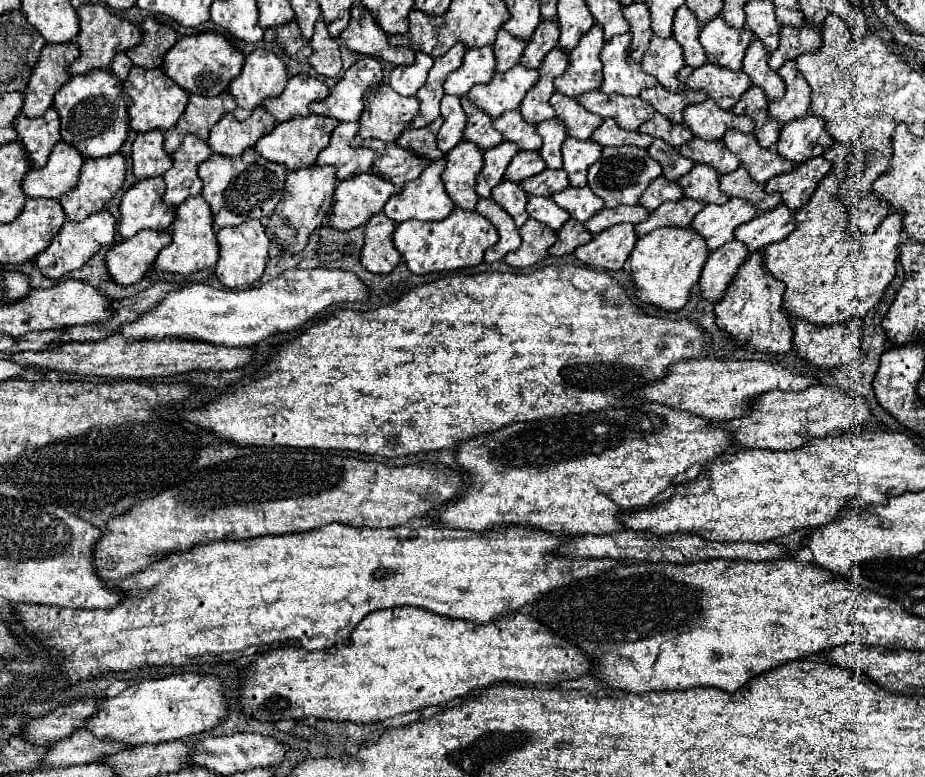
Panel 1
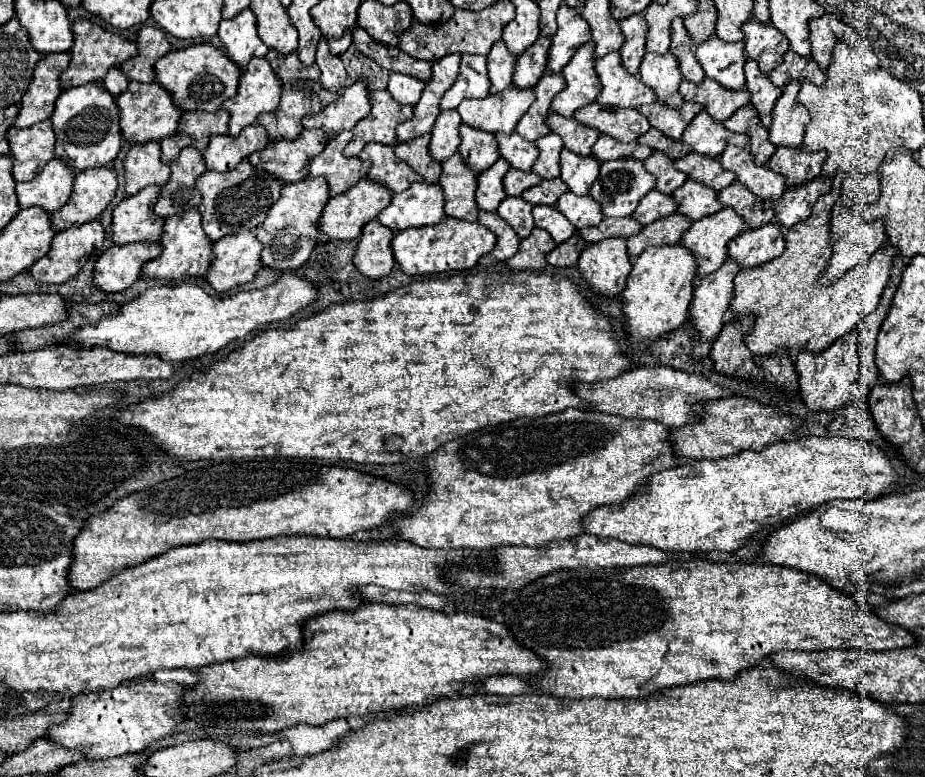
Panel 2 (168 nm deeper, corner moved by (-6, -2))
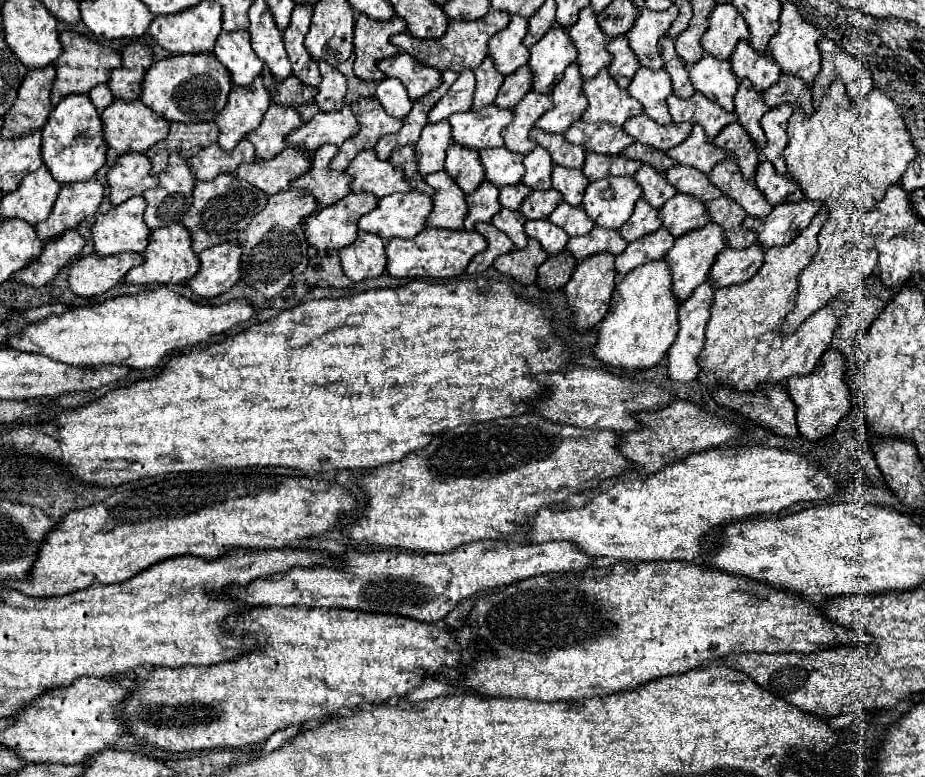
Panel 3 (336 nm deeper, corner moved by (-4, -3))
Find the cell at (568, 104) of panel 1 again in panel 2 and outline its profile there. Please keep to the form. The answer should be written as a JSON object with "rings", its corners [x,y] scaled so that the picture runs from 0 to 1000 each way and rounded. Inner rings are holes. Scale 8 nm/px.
{"rings":[[[592,145],[590,151],[590,161],[595,163],[597,171],[605,174],[608,181],[610,181],[610,189],[623,199],[638,199],[638,192],[642,187],[642,181],[649,176],[649,171],[644,166],[638,166],[638,163],[631,163],[627,161],[621,151],[612,153],[603,145]]]}

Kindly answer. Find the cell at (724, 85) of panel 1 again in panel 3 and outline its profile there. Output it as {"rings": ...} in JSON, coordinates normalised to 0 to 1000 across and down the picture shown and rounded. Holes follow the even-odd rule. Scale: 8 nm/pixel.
{"rings":[[[750,118],[746,126],[733,126],[726,121],[722,126],[722,139],[726,147],[729,157],[748,157],[748,160],[759,160],[765,178],[774,178],[774,172],[787,162],[789,157],[796,157],[796,144],[785,144],[781,136],[774,136],[774,131],[768,131],[761,126],[761,121]]]}

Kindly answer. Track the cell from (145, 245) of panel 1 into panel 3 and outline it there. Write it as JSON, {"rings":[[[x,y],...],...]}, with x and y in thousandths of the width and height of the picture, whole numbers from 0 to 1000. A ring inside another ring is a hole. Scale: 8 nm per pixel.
{"rings":[[[123,327],[123,329],[91,329],[76,345],[76,373],[84,381],[112,378],[134,360],[141,345],[151,342],[156,327]]]}

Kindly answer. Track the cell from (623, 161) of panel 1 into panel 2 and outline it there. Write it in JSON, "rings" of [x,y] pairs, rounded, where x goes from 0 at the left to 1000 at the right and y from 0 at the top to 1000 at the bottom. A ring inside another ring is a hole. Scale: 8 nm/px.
{"rings":[[[666,205],[649,212],[649,230],[638,241],[638,254],[649,261],[653,279],[681,279],[690,266],[692,256],[707,243],[707,225],[703,225],[694,207],[685,205]]]}

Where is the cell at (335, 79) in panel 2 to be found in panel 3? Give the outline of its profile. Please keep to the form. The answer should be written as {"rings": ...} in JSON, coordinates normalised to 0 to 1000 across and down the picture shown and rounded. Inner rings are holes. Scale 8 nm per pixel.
{"rings":[[[344,80],[346,95],[348,95],[348,108],[344,111],[342,131],[344,136],[355,144],[355,142],[368,142],[372,136],[372,124],[374,124],[374,100],[372,95],[357,85],[355,80]]]}

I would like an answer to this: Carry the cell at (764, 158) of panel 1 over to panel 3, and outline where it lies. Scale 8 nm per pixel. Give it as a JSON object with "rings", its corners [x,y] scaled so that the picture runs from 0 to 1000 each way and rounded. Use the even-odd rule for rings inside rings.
{"rings":[[[791,206],[776,208],[765,224],[765,229],[770,237],[774,237],[781,245],[781,250],[794,255],[811,278],[826,281],[835,273],[835,265],[830,265],[830,257],[819,245],[817,234],[804,232],[796,208]]]}

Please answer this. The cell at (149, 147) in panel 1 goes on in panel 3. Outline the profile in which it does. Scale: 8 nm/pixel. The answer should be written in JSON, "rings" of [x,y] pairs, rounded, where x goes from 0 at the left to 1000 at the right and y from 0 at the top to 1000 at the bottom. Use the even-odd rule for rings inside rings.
{"rings":[[[138,196],[125,206],[117,219],[119,260],[132,263],[143,252],[149,252],[162,242],[171,239],[171,229],[162,224],[162,203],[151,196]]]}

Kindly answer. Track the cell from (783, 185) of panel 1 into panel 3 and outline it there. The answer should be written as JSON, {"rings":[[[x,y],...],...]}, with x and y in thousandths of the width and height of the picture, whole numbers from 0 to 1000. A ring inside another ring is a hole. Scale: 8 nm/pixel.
{"rings":[[[869,255],[865,260],[848,260],[837,265],[837,270],[828,281],[809,278],[804,283],[804,291],[819,301],[819,311],[826,319],[835,319],[852,314],[856,306],[861,306],[876,288],[886,268],[886,257]]]}

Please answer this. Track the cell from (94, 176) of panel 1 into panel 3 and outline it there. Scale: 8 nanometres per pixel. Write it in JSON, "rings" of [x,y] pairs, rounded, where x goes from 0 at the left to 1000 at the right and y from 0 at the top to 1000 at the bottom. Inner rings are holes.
{"rings":[[[99,229],[95,234],[67,237],[58,270],[50,286],[39,288],[41,304],[50,311],[65,304],[69,296],[82,293],[91,281],[102,278],[112,255],[112,239]]]}

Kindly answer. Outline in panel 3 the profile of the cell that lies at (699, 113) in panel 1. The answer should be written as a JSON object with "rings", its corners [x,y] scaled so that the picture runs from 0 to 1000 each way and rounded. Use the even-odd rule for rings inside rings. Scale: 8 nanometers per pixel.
{"rings":[[[757,160],[750,162],[748,172],[737,185],[729,188],[720,198],[726,201],[726,203],[731,203],[735,211],[750,214],[750,216],[755,216],[755,219],[759,219],[763,224],[778,206],[791,206],[794,203],[791,196],[785,196],[785,193],[776,190],[772,183],[768,183],[765,175],[761,172],[761,165]]]}

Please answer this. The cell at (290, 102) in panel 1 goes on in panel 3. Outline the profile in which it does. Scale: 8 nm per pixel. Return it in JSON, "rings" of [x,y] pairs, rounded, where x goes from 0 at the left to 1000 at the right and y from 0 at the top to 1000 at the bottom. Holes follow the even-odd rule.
{"rings":[[[292,134],[290,144],[285,147],[281,162],[272,167],[266,178],[275,185],[277,190],[277,203],[296,203],[303,198],[311,183],[309,175],[324,165],[329,160],[324,144],[318,136],[305,136],[305,134]]]}

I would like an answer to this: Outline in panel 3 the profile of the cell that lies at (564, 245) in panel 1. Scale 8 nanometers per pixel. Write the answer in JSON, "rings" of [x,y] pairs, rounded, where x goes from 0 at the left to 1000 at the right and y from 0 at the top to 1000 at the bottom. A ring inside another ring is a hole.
{"rings":[[[608,322],[599,329],[592,329],[590,337],[582,345],[584,371],[597,371],[597,373],[608,371],[616,360],[623,340],[625,340],[623,332],[612,322]]]}

